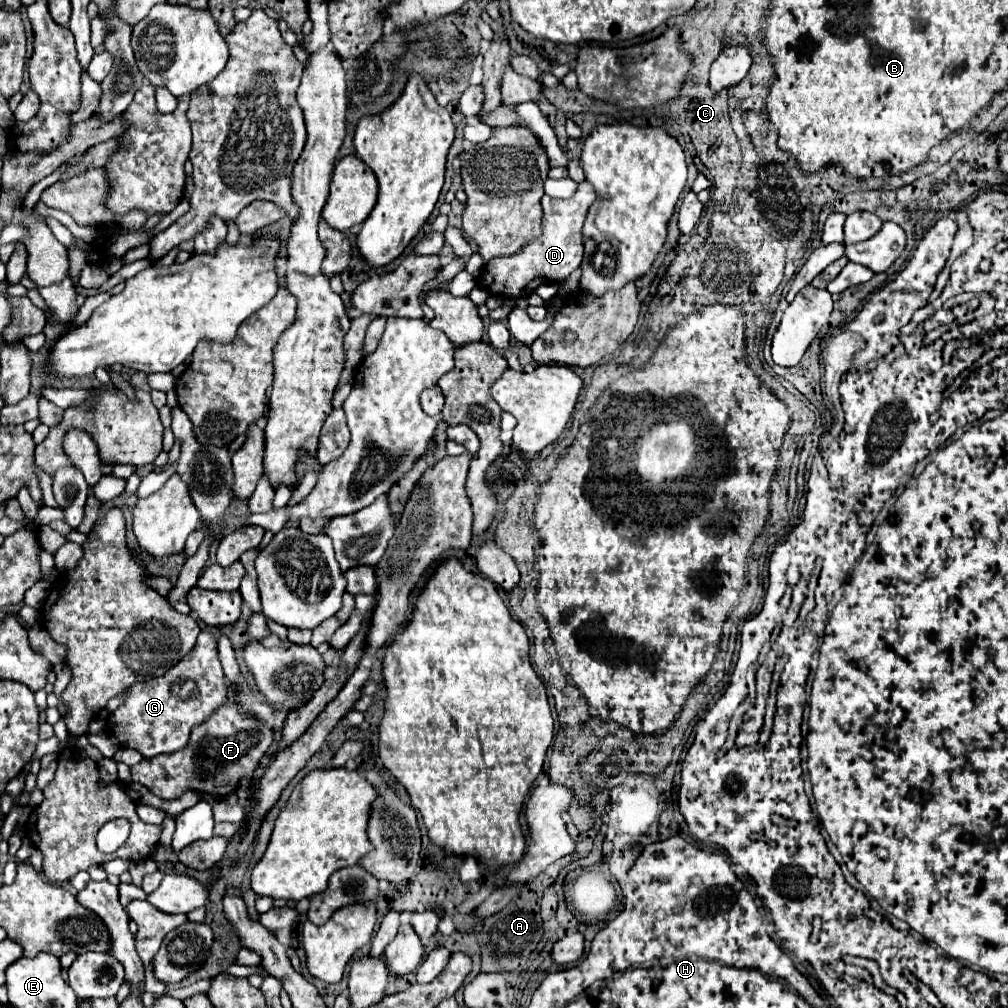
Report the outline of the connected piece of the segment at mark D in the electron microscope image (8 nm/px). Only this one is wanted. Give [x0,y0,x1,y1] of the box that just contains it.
[478,181,596,299]

